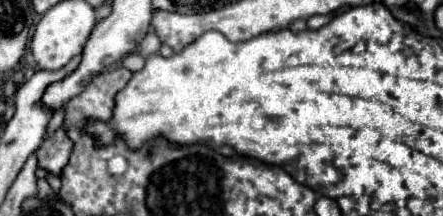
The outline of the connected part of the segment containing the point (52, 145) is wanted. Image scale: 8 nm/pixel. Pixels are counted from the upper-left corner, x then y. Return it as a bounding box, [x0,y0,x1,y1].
[37,129,73,175]

